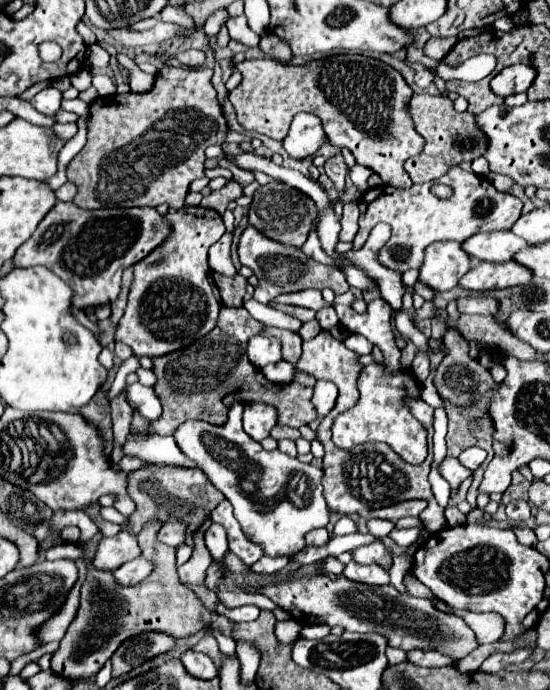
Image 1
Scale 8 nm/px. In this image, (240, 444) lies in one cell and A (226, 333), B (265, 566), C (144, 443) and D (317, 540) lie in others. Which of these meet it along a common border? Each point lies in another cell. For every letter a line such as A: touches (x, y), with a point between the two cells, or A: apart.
A: touches (207, 421)
B: touches (277, 556)
C: touches (183, 452)
D: touches (309, 531)

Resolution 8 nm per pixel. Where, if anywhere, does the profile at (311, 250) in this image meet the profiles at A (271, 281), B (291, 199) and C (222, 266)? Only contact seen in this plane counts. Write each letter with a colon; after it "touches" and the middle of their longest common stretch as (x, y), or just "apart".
A: touches (319, 262)
B: touches (309, 231)
C: apart

